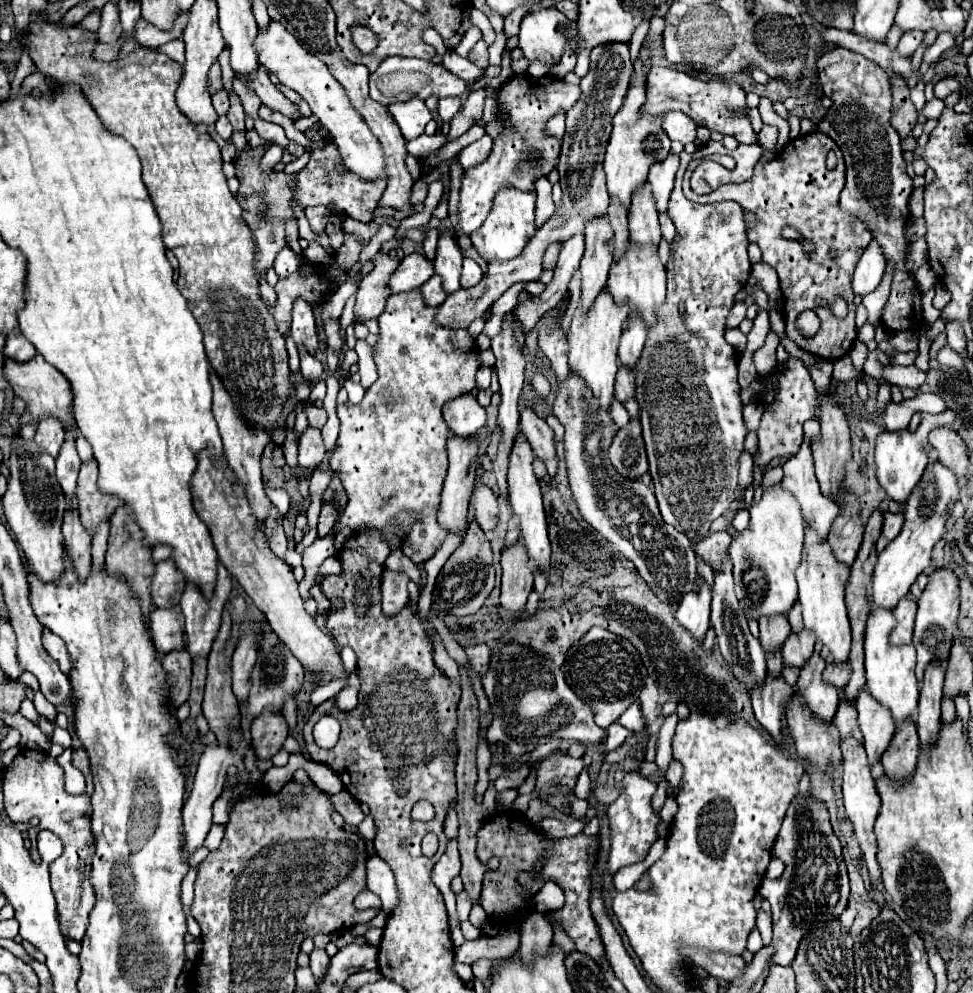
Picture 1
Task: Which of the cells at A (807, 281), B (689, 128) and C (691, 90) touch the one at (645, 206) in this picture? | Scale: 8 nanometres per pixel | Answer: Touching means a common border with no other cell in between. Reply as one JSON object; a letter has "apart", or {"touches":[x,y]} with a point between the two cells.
{"A":"apart","B":"apart","C":"apart"}

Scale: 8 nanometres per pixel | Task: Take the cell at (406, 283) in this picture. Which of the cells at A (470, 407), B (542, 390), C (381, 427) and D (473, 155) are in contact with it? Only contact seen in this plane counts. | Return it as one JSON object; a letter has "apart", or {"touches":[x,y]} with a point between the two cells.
{"A":"apart","B":"apart","C":{"touches":[405,291]},"D":"apart"}

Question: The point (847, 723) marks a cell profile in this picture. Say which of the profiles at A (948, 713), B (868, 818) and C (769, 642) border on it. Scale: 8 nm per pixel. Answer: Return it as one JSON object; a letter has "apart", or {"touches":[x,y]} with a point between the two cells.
{"A":"apart","B":{"touches":[852,738]},"C":"apart"}

